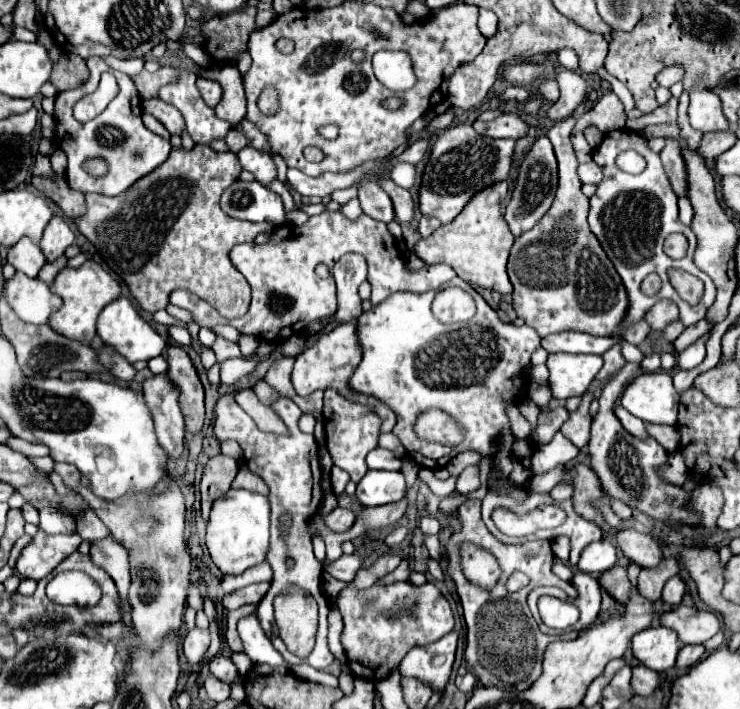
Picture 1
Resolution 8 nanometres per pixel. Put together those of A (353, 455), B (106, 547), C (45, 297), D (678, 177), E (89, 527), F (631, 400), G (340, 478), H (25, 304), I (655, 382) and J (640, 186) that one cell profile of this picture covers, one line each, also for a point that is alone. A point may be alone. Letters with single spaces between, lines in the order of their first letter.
A
B
C H
D
E
F I
G
J

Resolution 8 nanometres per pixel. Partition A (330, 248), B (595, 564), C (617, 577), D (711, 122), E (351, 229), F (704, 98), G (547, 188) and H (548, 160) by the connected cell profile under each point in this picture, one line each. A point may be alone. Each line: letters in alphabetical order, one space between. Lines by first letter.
A E
B
C
D F
G H

